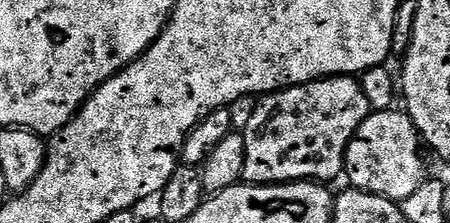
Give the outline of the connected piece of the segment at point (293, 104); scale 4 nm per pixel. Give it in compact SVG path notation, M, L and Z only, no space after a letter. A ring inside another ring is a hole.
M333 75L330 79L317 79L314 83L285 87L282 91L273 91L263 96L256 104L254 117L250 117L250 125L242 132L246 141L243 182L248 185L305 181L331 184L331 179L339 175L341 178L345 174L344 158L350 141L372 112L360 79L350 75Z

